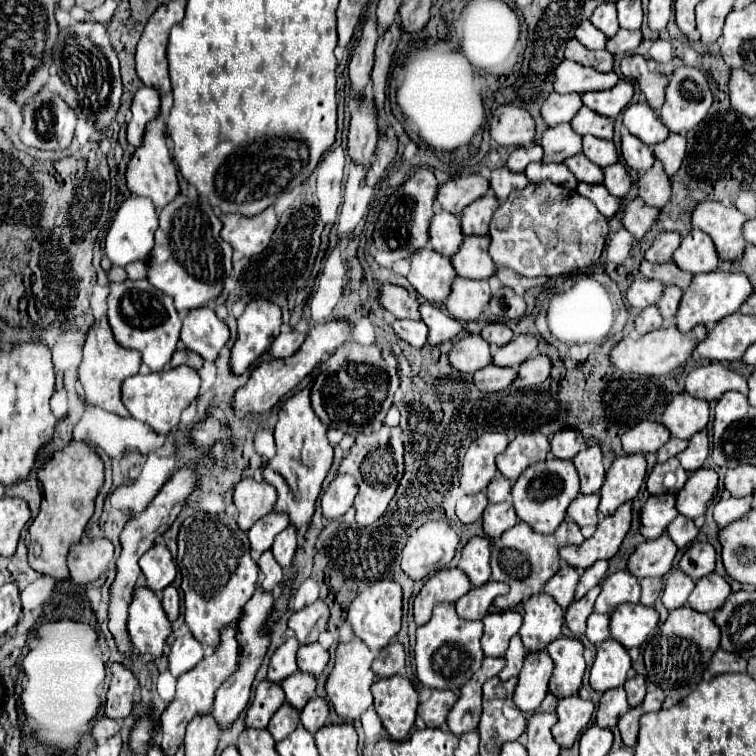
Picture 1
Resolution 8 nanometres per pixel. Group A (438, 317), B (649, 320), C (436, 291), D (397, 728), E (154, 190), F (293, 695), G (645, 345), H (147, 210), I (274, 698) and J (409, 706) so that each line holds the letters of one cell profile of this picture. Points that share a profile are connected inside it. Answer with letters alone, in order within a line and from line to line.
A
B
C
D J
E
F
G
H
I

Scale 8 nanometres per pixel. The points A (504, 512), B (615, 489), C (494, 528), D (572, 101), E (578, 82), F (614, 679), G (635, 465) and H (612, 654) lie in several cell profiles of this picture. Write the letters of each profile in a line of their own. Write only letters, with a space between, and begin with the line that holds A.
A C
B G
D
E
F H

